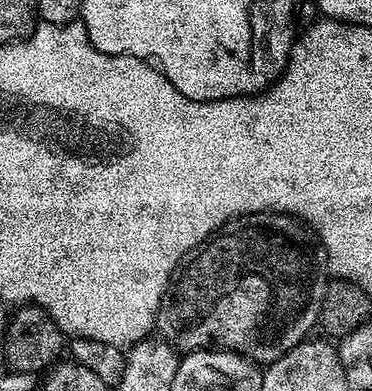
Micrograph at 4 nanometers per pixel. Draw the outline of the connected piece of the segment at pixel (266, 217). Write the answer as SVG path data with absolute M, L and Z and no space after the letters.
M251 212L237 220L222 225L217 233L211 235L209 240L203 240L190 251L178 263L178 269L170 276L170 285L162 296L158 307L158 318L156 321L156 332L161 339L170 344L179 353L197 352L199 350L221 350L223 352L239 352L242 356L248 357L259 366L268 366L273 360L279 360L288 350L311 335L310 332L319 323L318 315L324 302L324 294L328 283L328 269L326 267L326 250L323 248L317 235L302 221L287 216L284 212Z

